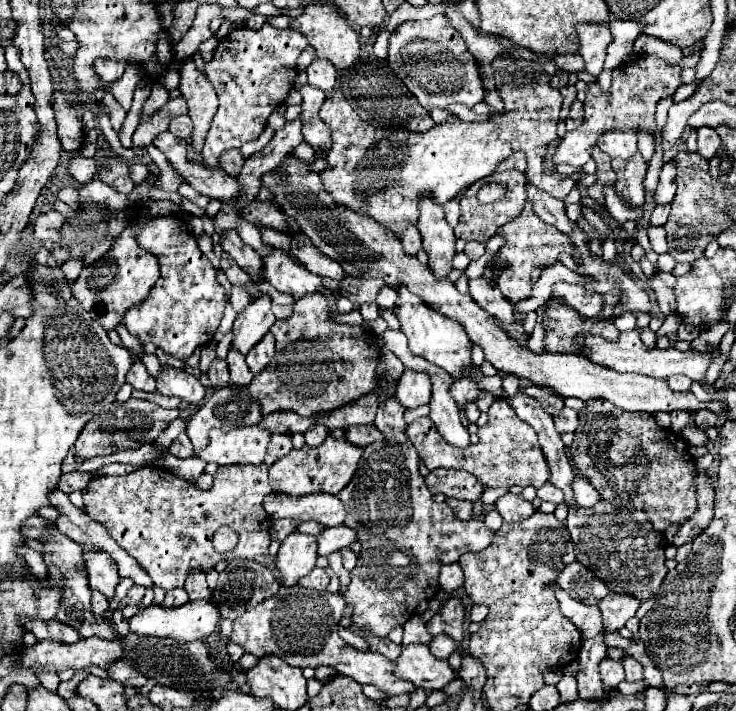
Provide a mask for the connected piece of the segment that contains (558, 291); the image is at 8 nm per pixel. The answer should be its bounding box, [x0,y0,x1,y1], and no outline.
[552,283,602,315]

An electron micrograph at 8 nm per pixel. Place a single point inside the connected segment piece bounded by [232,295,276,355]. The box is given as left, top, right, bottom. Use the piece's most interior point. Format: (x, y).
(252, 324)

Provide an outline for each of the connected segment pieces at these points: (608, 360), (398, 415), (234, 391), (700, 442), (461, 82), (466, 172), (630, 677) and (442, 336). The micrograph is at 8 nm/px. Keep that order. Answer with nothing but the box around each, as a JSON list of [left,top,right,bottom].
[[574,329,714,381],[338,401,492,637],[186,383,262,453],[682,413,708,446],[388,15,484,109],[320,57,574,237],[624,657,642,681],[394,285,474,377]]

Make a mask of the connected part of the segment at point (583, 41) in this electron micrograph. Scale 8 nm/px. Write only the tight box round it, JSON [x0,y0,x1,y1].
[576,25,612,77]

